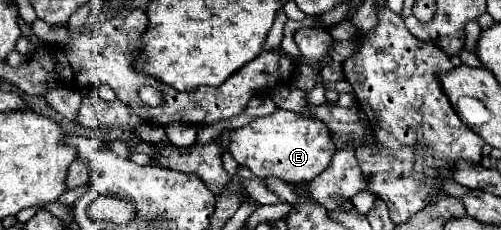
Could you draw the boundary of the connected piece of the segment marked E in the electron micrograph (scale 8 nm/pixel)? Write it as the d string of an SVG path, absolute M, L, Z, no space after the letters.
M276 110L274 114L252 120L248 126L234 130L226 148L238 164L248 166L254 176L278 176L286 182L310 182L320 176L336 154L336 142L332 130L318 118L306 118L290 110Z

